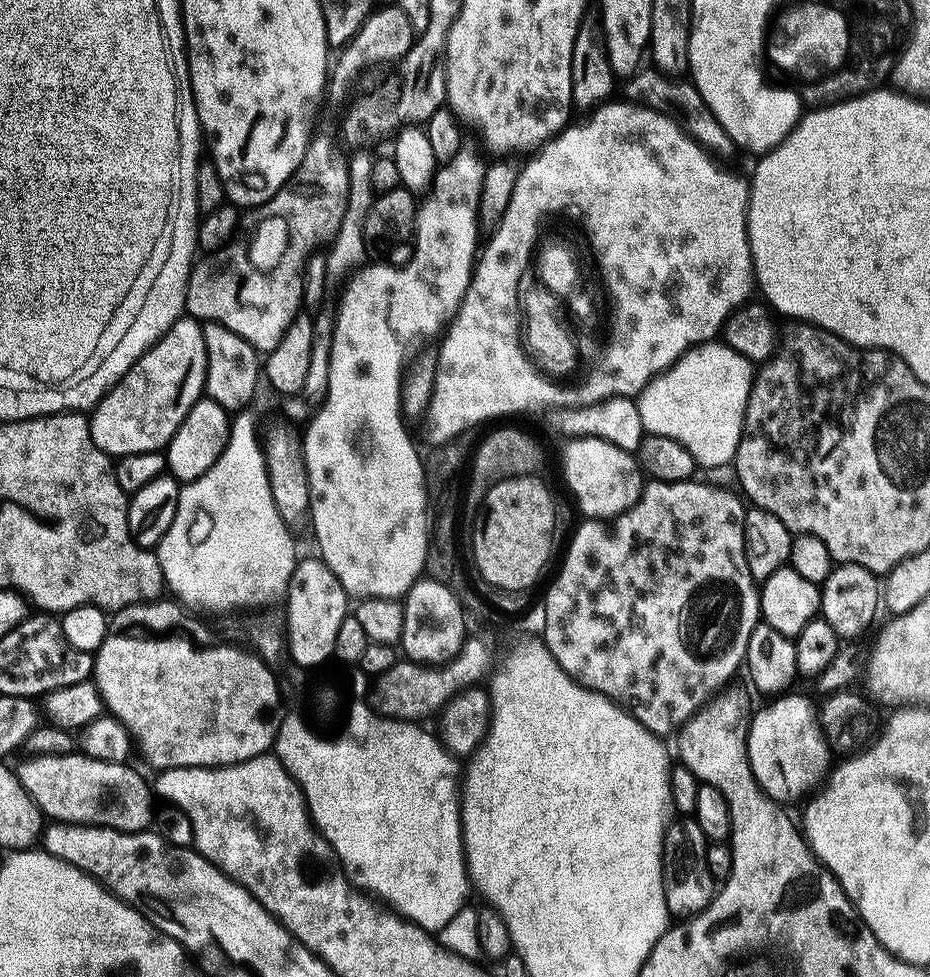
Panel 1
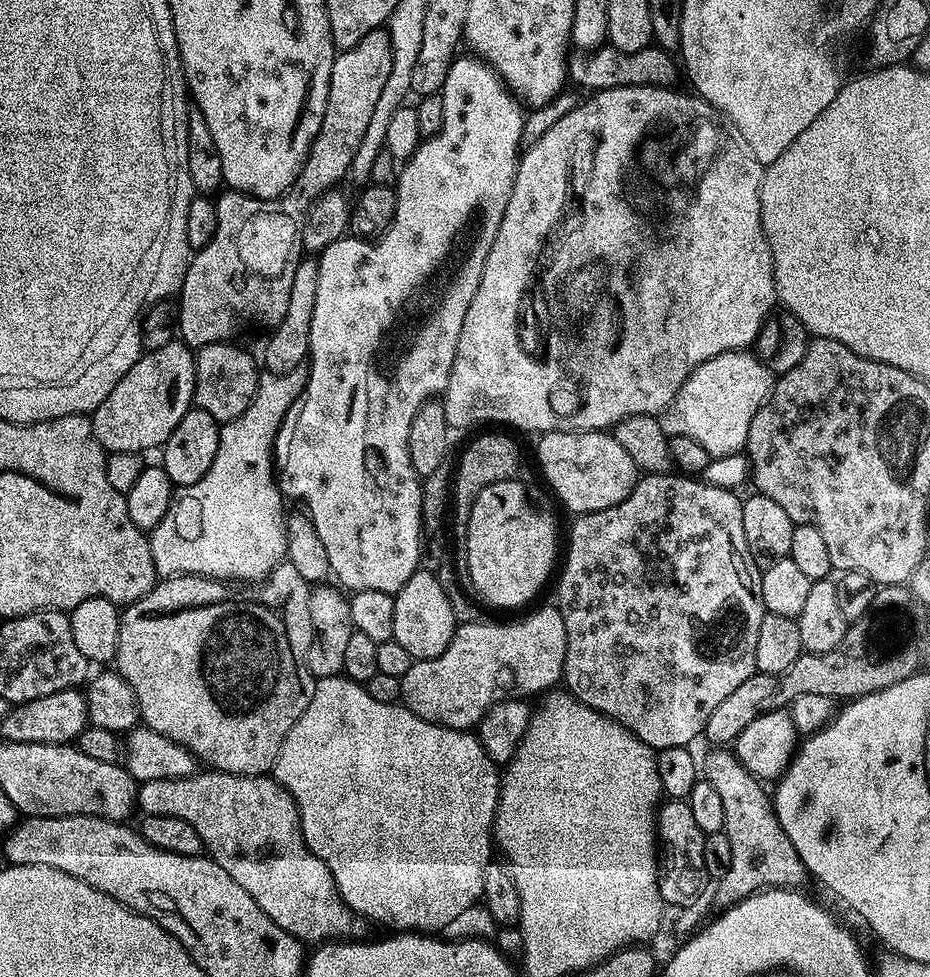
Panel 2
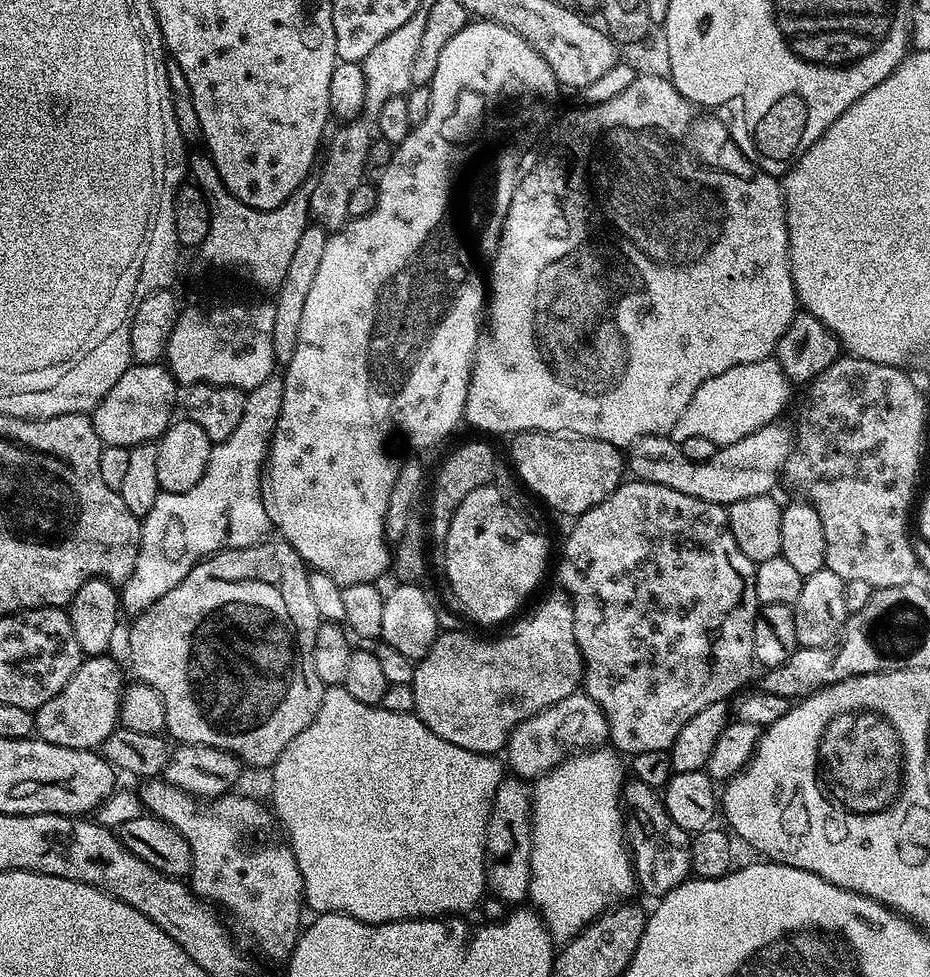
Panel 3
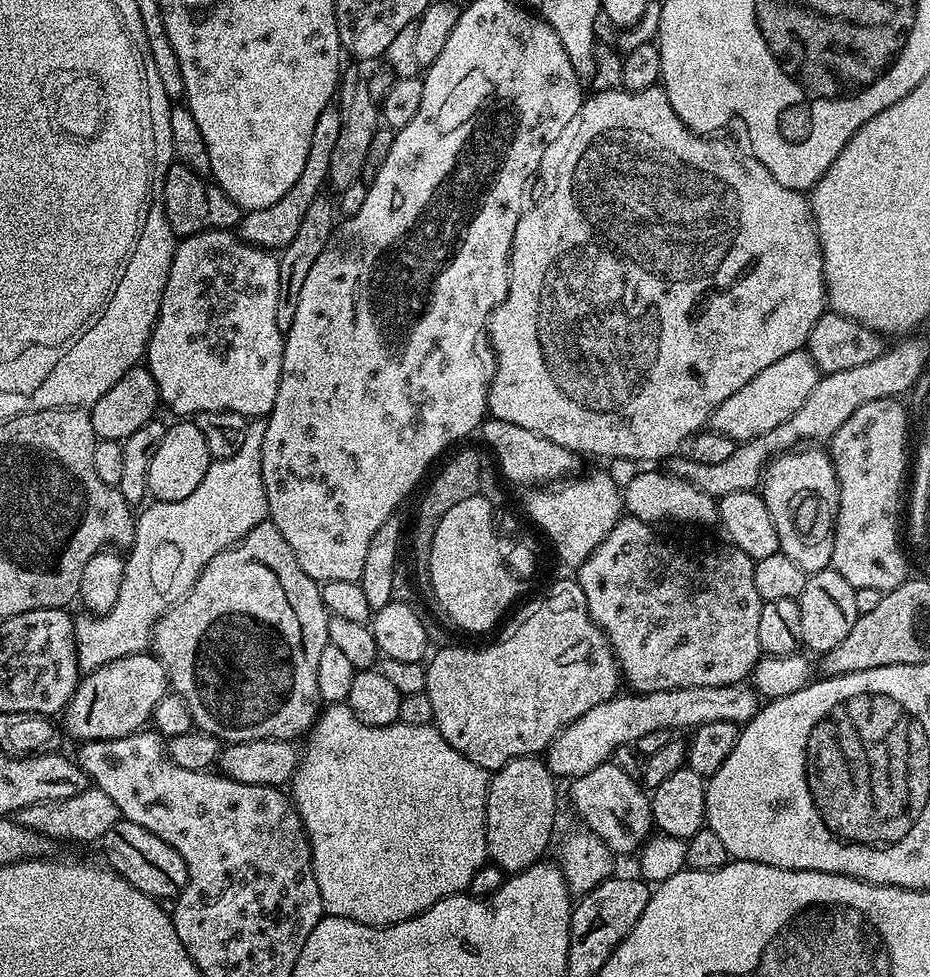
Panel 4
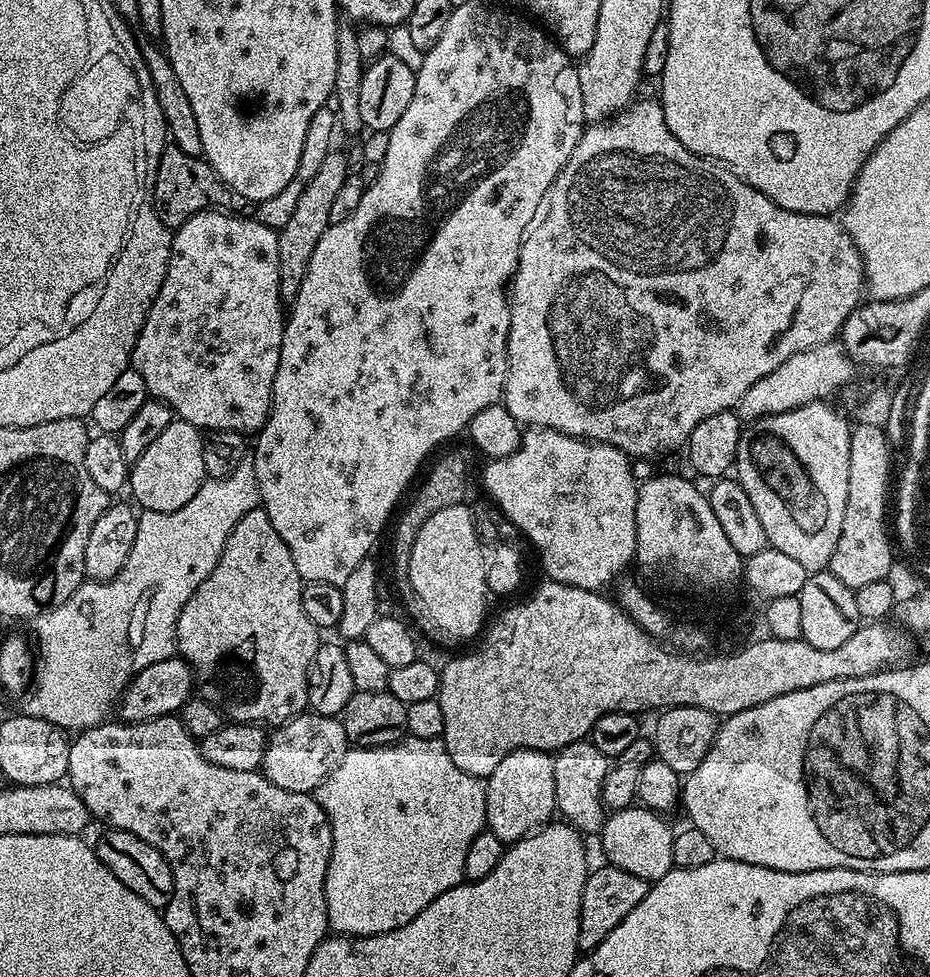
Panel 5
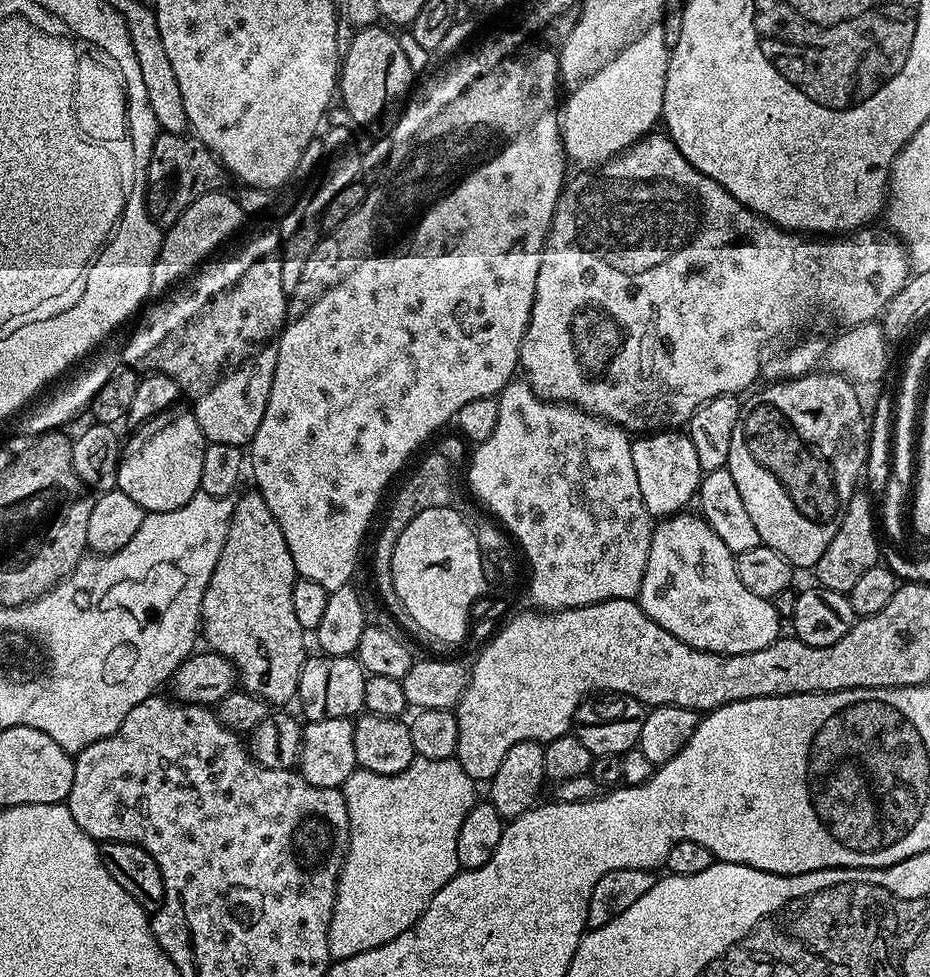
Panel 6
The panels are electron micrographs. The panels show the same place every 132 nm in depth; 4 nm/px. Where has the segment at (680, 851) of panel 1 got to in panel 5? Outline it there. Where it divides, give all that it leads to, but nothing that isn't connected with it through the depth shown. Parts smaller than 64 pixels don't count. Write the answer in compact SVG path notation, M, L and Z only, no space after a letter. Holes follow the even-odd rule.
M585 738L559 749L552 756L552 761L557 813L581 834L599 833L606 819L606 809L602 802L602 782L610 767L609 757L604 756L602 750L592 744L591 739Z

